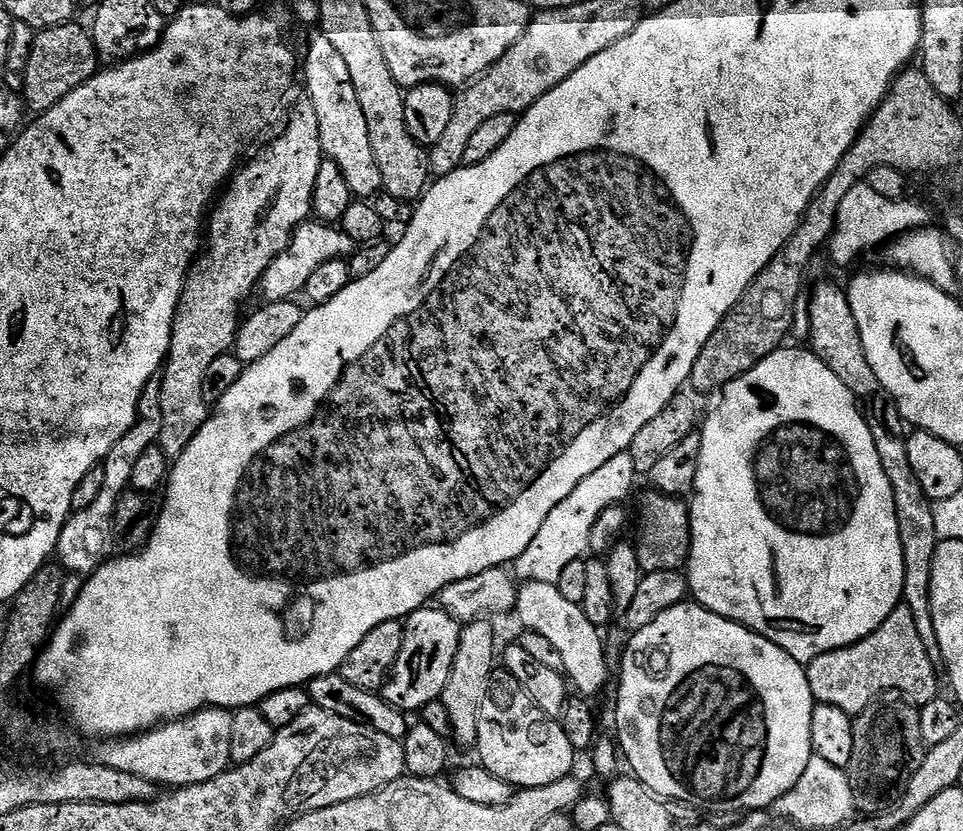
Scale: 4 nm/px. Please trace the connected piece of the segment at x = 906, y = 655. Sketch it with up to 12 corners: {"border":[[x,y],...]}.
{"border":[[903,602],[857,644],[806,664],[813,701],[853,718],[872,700],[934,696]]}

